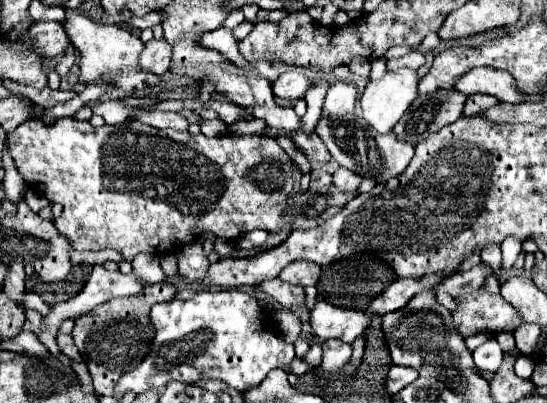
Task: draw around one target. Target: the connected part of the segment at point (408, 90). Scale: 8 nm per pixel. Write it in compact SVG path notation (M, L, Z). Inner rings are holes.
M408 67L398 69L398 71L388 71L382 79L376 79L376 81L370 79L364 93L362 93L362 99L360 99L366 123L372 129L376 129L378 133L388 133L398 123L398 119L406 113L410 103L416 99L418 81L420 81L418 73L414 69L408 69Z

